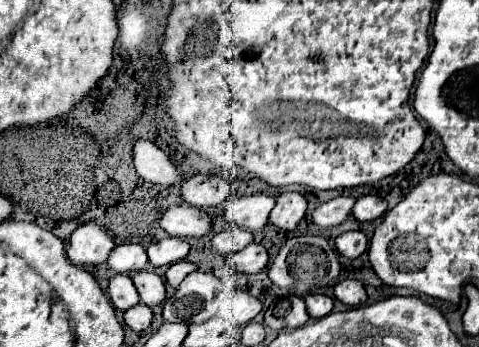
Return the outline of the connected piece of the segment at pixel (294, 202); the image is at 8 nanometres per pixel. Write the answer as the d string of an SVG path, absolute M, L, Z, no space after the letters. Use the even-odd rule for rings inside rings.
M286 192L276 198L276 206L270 212L270 222L282 230L294 230L306 216L308 202L298 192Z

